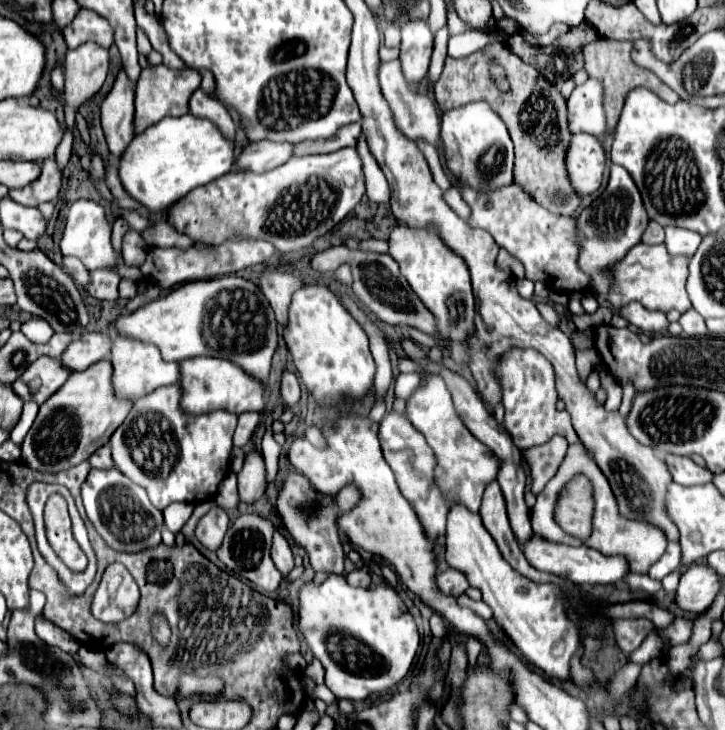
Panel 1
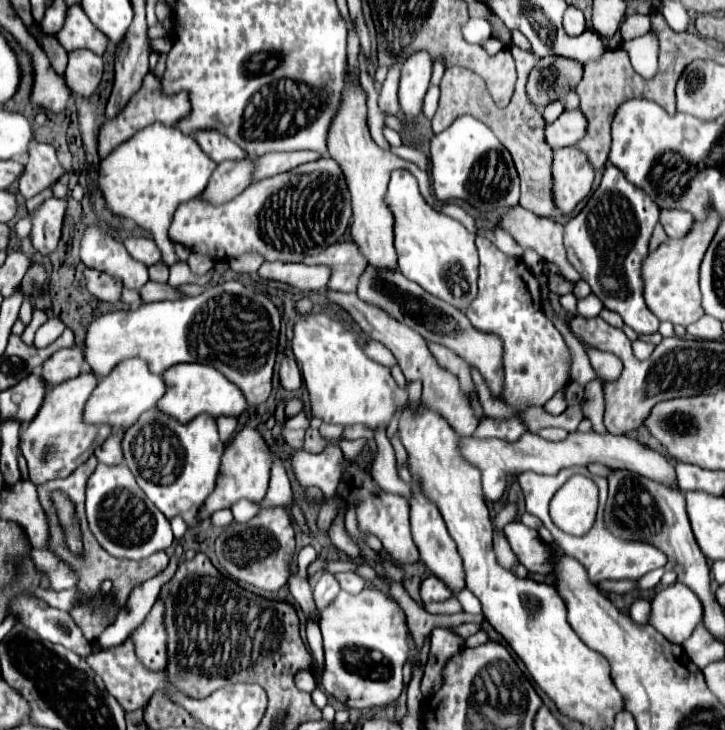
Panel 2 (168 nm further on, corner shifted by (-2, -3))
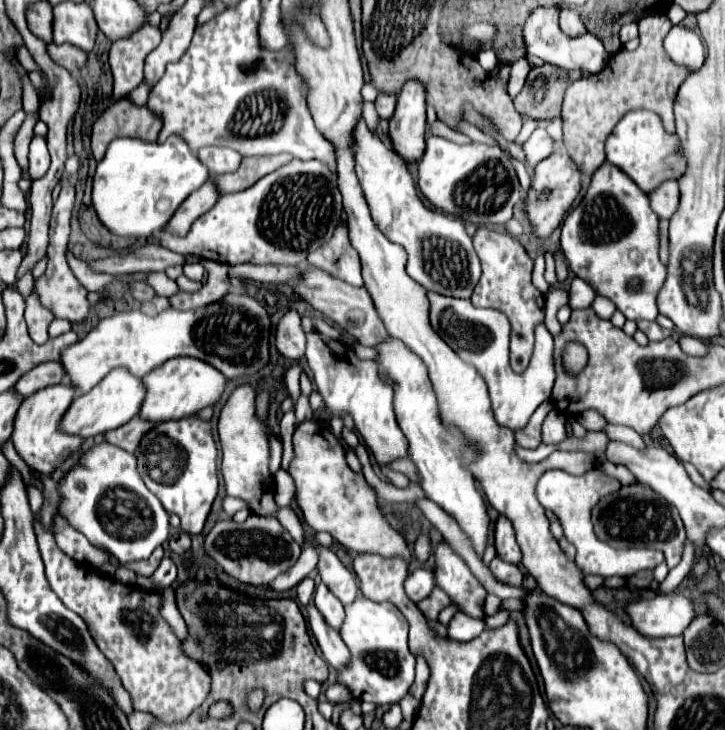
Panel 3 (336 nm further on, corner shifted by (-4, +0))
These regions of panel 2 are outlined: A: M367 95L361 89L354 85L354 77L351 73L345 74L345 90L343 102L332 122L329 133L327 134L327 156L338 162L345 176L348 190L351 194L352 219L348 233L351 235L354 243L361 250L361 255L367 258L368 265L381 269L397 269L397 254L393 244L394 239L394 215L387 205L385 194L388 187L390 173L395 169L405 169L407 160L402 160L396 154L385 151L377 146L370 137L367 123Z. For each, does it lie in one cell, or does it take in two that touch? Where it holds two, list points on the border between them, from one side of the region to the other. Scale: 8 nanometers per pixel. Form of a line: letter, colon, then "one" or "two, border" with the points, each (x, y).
A: one

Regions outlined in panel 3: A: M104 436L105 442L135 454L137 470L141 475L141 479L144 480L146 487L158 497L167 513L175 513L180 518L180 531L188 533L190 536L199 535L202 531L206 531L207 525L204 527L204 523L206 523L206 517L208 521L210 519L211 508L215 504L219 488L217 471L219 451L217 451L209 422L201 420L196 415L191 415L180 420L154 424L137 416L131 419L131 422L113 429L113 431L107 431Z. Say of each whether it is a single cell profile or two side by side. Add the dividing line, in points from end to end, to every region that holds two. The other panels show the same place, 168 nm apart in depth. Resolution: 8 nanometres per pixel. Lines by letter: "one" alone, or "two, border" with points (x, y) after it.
A: two, border (155, 424), (140, 439), (135, 453)

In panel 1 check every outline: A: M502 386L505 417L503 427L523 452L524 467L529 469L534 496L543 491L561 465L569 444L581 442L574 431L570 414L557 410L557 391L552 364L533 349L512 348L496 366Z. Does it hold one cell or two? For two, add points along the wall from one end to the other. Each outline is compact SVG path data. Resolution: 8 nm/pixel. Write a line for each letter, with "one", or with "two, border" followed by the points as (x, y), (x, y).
A: two, border (568, 444), (560, 434), (554, 434), (545, 442), (530, 446), (523, 452)

